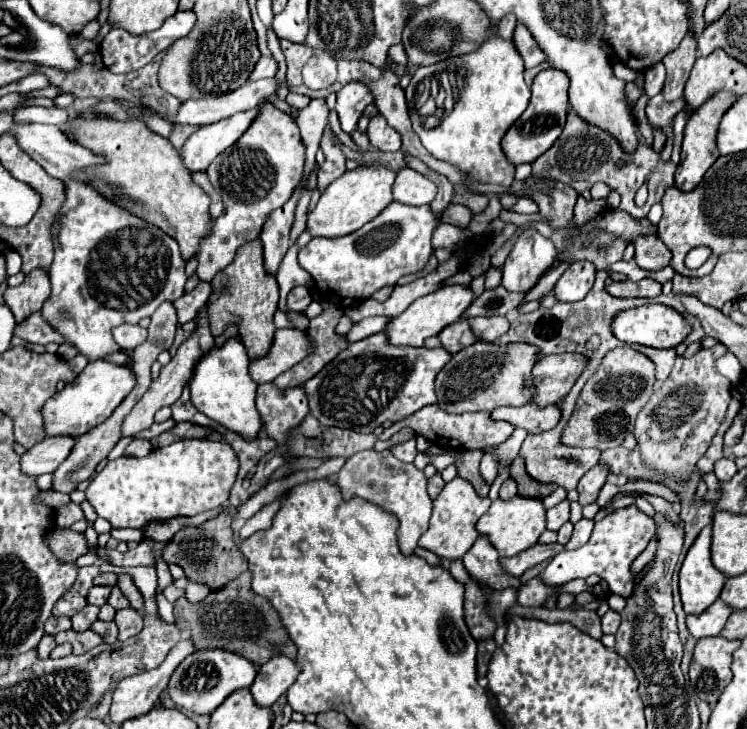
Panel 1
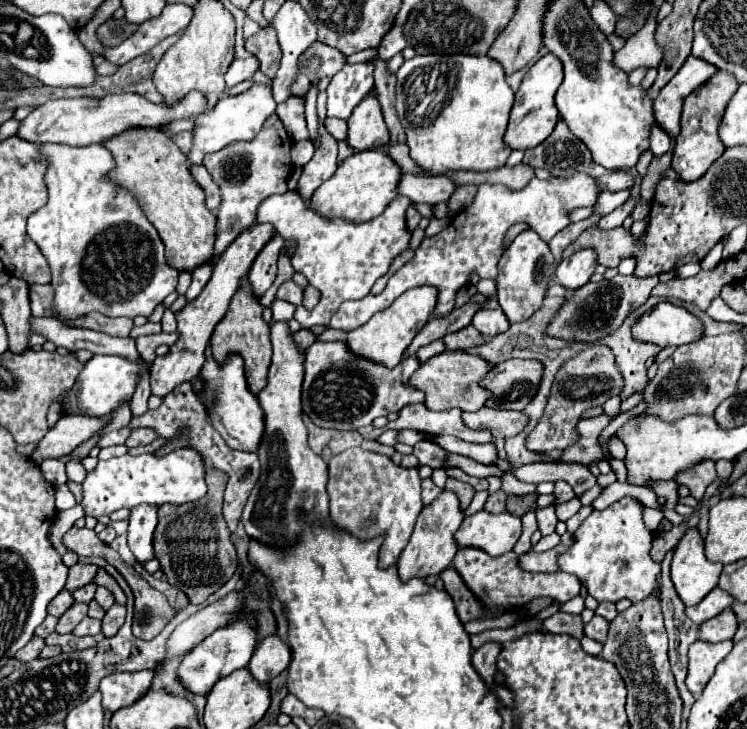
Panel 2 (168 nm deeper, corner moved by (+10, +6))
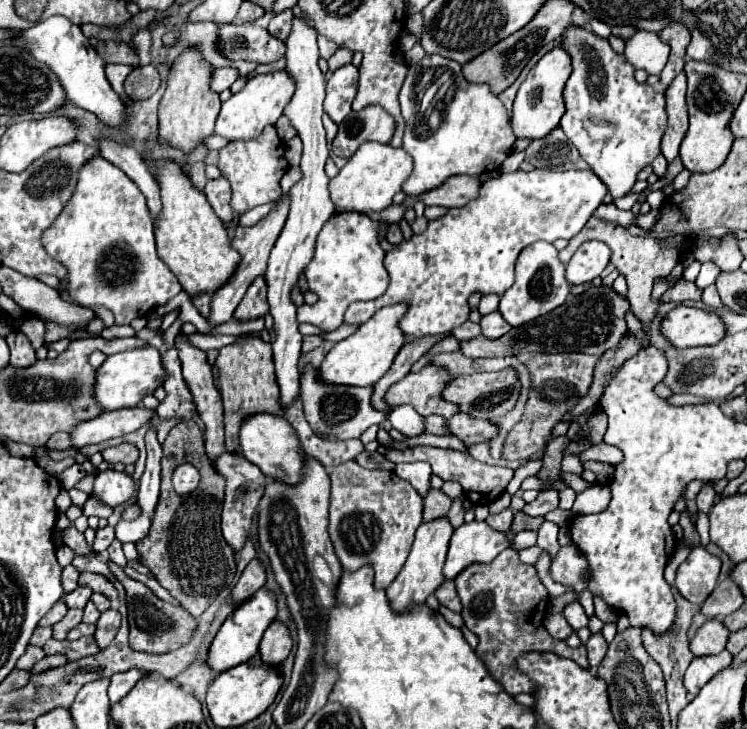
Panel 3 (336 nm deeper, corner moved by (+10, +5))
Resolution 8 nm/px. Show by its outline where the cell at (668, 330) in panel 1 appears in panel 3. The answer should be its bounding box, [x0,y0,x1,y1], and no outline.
[662,306,726,348]

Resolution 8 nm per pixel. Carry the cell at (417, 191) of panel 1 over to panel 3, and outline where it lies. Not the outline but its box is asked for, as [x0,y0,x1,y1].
[422,176,480,208]

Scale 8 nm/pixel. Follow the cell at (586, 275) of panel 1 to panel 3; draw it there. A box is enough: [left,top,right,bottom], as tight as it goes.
[566,242,610,284]

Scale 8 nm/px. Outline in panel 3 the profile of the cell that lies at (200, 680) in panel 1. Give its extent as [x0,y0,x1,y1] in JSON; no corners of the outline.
[208,588,278,674]

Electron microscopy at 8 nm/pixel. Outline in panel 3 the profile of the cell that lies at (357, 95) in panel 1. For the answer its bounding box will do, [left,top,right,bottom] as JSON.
[324,64,358,124]

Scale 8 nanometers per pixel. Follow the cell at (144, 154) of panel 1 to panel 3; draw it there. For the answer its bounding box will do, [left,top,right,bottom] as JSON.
[156,160,240,298]

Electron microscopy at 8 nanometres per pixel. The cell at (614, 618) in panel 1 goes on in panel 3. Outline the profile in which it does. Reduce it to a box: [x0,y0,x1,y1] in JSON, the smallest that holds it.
[586,634,608,668]

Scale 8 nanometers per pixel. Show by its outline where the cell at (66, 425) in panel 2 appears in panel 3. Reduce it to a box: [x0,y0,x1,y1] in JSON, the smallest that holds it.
[70,406,154,448]

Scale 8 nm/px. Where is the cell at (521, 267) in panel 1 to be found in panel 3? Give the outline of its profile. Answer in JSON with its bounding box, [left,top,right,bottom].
[498,242,570,326]

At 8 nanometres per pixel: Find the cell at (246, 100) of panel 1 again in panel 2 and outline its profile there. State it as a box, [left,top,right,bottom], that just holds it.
[18,91,208,147]

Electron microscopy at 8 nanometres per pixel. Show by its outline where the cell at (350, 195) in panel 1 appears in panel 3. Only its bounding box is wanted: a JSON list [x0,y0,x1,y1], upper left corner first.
[330,142,414,212]

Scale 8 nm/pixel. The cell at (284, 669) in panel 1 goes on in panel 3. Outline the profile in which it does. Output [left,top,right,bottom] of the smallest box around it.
[260,620,292,666]

